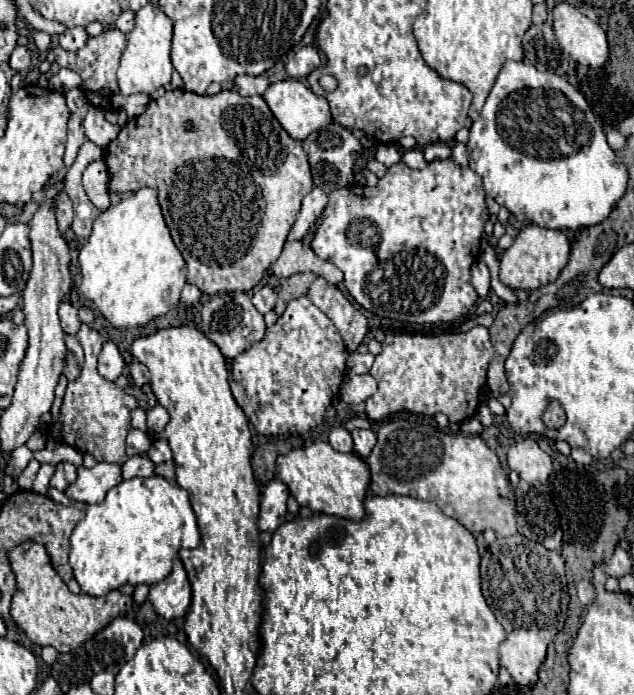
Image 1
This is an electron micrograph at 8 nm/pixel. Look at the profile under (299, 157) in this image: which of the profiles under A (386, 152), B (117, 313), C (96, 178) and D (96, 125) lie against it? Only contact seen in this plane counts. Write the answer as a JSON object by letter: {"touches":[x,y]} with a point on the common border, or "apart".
{"A":"apart","B":{"touches":[166,225]},"C":{"touches":[109,174]},"D":{"touches":[112,139]}}

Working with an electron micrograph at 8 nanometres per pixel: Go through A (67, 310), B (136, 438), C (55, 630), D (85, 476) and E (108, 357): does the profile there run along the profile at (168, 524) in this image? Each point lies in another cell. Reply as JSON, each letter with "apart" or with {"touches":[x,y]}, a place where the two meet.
{"A":"apart","B":"apart","C":{"touches":[99,596]},"D":{"touches":[106,493]},"E":"apart"}

